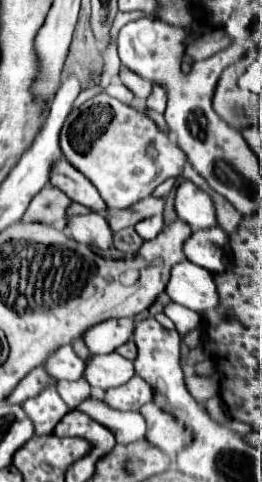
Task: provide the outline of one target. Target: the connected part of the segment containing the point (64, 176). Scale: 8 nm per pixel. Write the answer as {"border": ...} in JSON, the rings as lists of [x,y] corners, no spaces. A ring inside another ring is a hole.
{"border":[[[62,161],[62,165],[54,165],[54,177],[50,179],[52,187],[58,187],[62,193],[66,193],[72,201],[82,203],[94,213],[108,215],[108,205],[100,197],[98,189],[78,171],[74,169],[68,161]]]}

